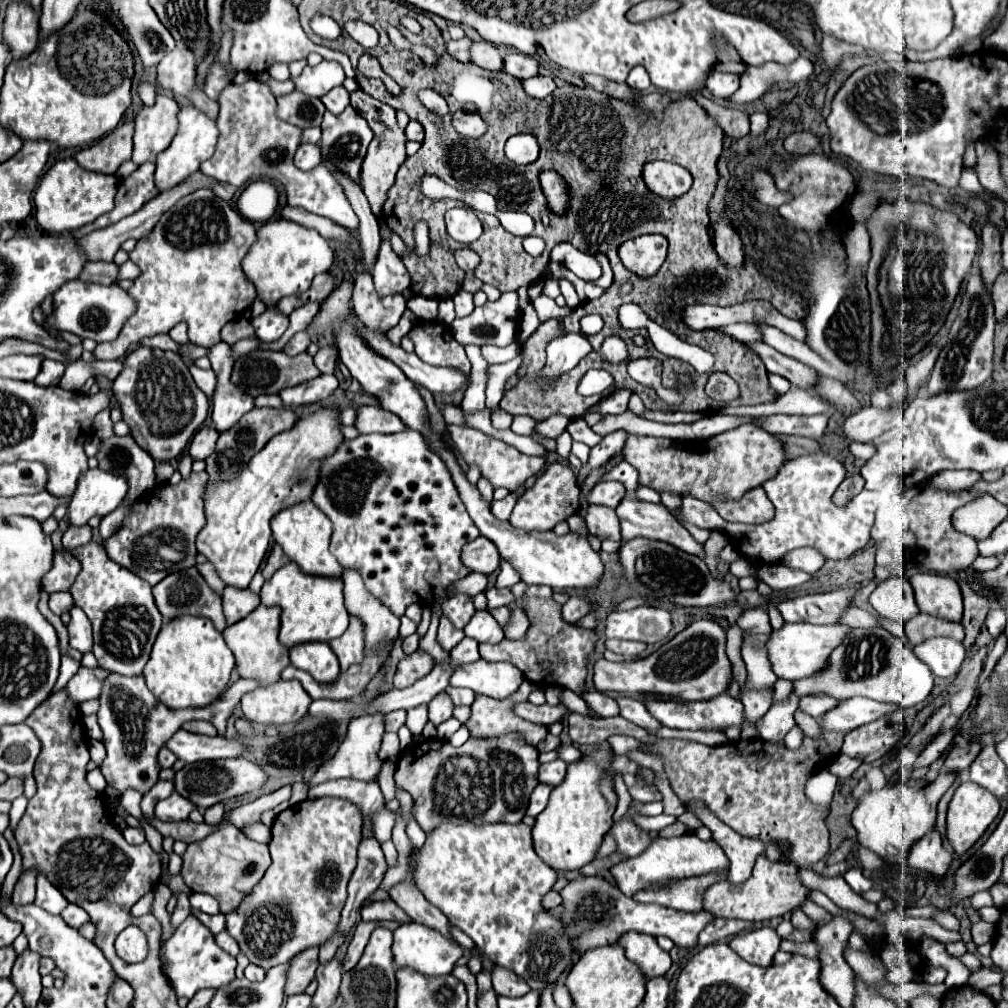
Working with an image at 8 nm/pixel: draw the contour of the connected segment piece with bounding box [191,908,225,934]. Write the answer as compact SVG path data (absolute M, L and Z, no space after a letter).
M191 908L191 916L195 916L199 922L203 922L213 934L219 934L221 930L225 930L225 916L223 916L223 914L211 916L211 914L205 914L205 912L201 912L201 910L193 910L193 908Z

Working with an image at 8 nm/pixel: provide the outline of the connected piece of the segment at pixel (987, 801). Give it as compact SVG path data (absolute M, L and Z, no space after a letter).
M963 782L957 790L953 800L949 802L947 808L947 824L945 824L945 840L953 846L955 854L965 854L989 828L989 824L997 818L999 814L999 800L989 794L989 790L973 784L973 782Z

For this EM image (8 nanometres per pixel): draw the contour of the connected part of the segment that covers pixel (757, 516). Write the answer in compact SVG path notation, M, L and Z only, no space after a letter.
M763 488L749 490L737 502L715 502L713 508L727 522L743 522L743 524L763 524L773 518L775 508L767 498Z

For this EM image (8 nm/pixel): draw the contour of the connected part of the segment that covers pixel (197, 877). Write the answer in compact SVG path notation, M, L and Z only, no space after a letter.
M225 820L219 824L219 830L209 834L199 842L191 842L183 854L183 870L181 876L185 884L193 892L211 894L221 904L221 912L233 912L239 902L253 890L253 886L261 880L265 870L269 868L271 858L267 844L257 844L247 840L235 826L227 824Z

